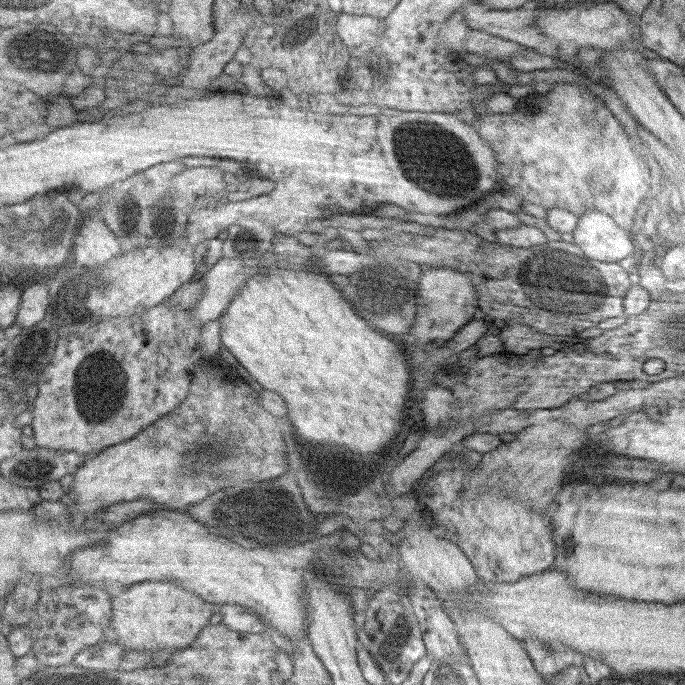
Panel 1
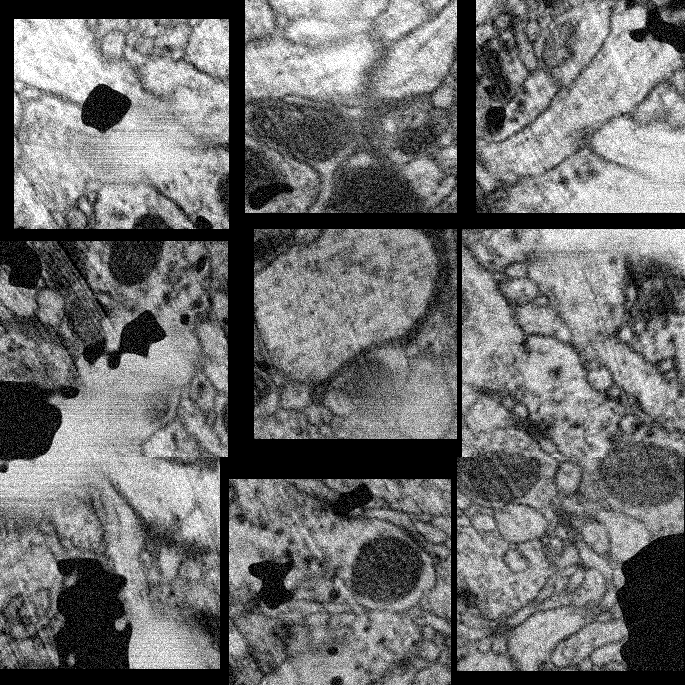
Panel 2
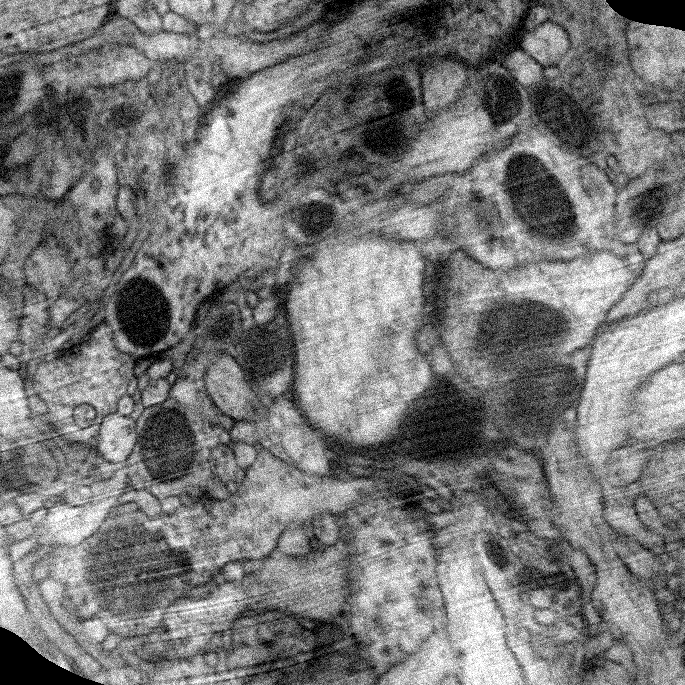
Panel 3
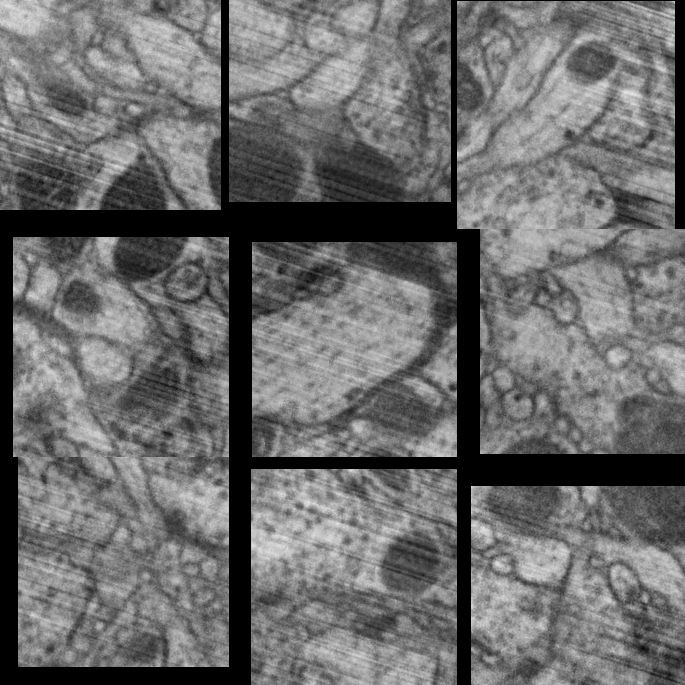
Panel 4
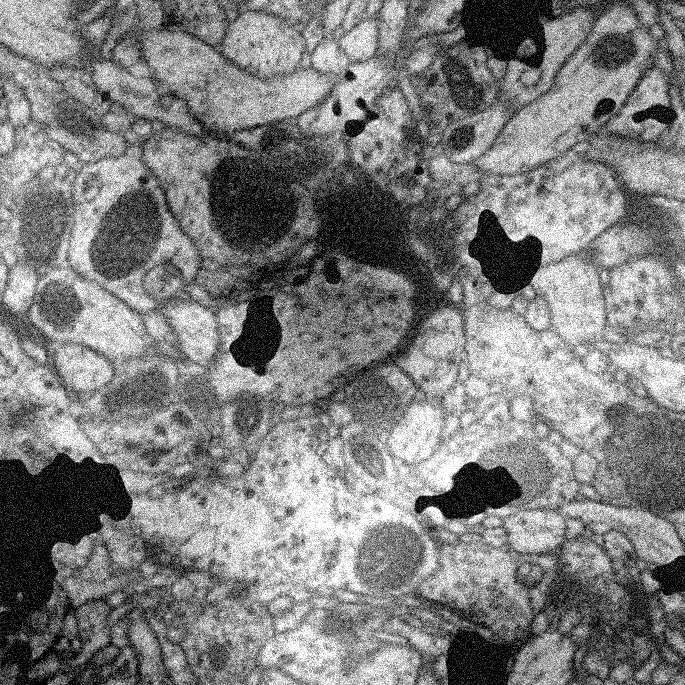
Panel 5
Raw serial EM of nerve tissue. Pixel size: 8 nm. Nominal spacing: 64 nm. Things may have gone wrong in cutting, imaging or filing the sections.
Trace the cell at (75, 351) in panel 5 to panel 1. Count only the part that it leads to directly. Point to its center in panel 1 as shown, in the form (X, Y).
(95, 243)

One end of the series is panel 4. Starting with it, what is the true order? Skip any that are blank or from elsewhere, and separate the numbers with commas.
4, 5, 3, 2, 1

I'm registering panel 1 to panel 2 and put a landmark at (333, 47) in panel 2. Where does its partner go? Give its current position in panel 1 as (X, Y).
(265, 609)

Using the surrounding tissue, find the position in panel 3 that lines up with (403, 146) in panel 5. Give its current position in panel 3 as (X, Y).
(506, 499)

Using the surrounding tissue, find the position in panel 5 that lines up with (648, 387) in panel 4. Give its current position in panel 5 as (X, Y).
(629, 391)

